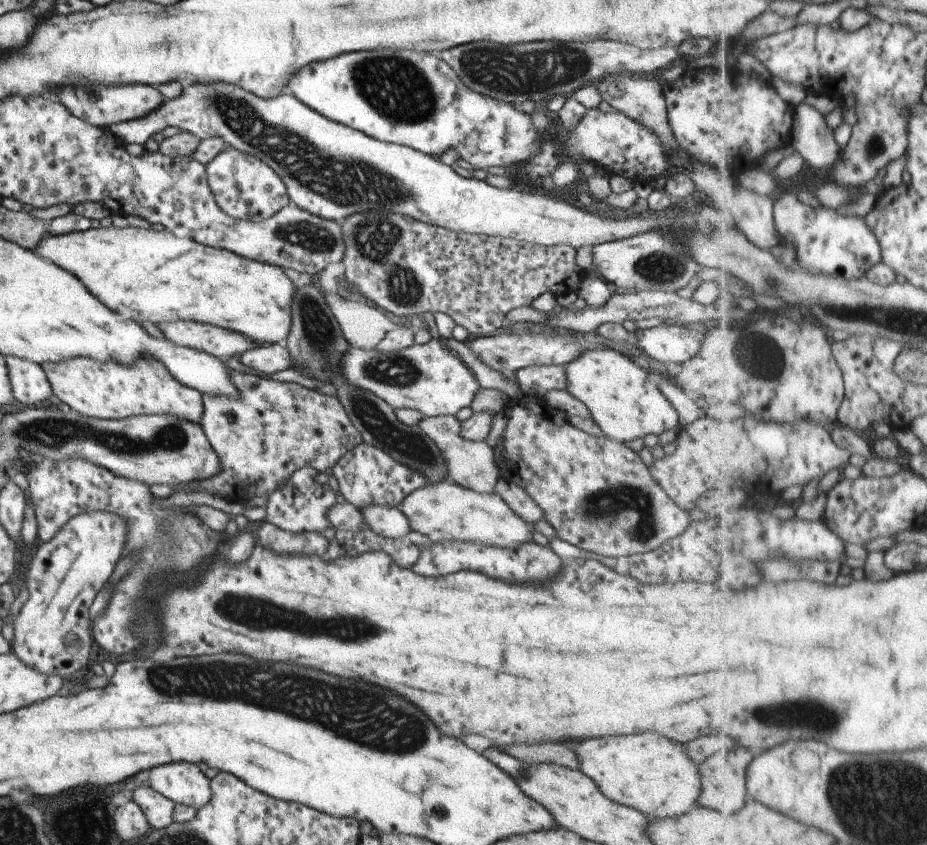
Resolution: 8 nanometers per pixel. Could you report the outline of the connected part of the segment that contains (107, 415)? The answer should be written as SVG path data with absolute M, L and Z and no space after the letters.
M87 358L41 364L50 392L70 409L92 419L127 419L137 415L173 414L192 423L201 420L202 398L194 388L175 380L157 360L137 360L131 366Z

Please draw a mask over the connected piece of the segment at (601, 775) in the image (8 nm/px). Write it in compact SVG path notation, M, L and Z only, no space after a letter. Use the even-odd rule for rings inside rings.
M645 732L633 736L590 738L570 743L577 757L578 769L588 776L593 784L611 802L637 809L650 819L681 816L693 807L700 789L700 776L695 764L685 756L679 744Z

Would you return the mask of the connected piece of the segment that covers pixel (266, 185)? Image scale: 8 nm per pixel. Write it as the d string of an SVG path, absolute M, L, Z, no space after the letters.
M229 147L217 153L204 165L206 181L216 205L235 220L259 223L274 215L289 201L283 181L262 160Z

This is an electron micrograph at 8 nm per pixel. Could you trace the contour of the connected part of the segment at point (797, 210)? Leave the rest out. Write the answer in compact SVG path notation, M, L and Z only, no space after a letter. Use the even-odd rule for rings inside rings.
M783 193L774 202L774 221L780 236L794 245L795 264L812 275L863 279L870 268L883 262L882 246L866 217L839 212L823 205L807 206L795 194Z

